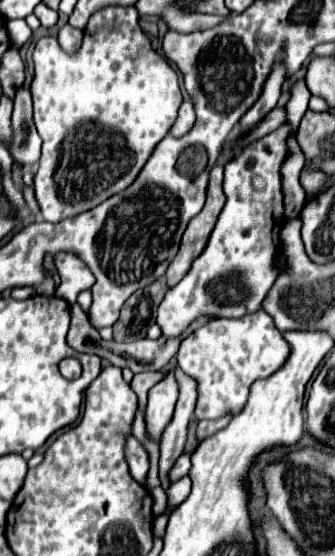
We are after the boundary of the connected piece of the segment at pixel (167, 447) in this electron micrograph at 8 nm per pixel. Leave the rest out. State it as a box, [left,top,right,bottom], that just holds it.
[160,369,196,491]

